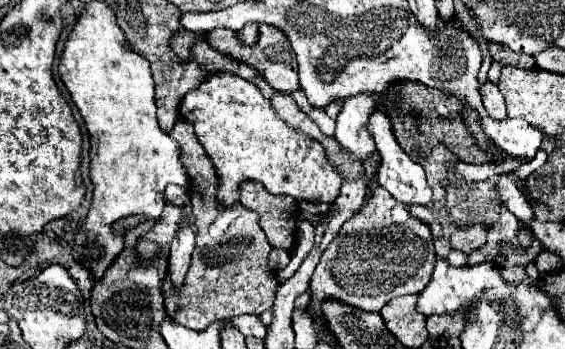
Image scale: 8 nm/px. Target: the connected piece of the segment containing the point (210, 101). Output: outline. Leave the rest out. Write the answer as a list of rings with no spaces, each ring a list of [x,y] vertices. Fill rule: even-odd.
[[[214,73],[210,75],[198,89],[184,95],[180,103],[180,119],[194,125],[198,141],[206,149],[215,166],[218,184],[216,187],[218,207],[232,207],[240,201],[240,185],[244,181],[258,181],[266,187],[272,195],[290,195],[294,199],[304,199],[312,203],[330,203],[338,197],[338,191],[342,187],[342,177],[330,163],[326,163],[326,155],[322,151],[322,145],[292,127],[288,127],[284,121],[280,121],[274,115],[274,109],[270,101],[266,101],[260,93],[260,89],[232,73]]]

